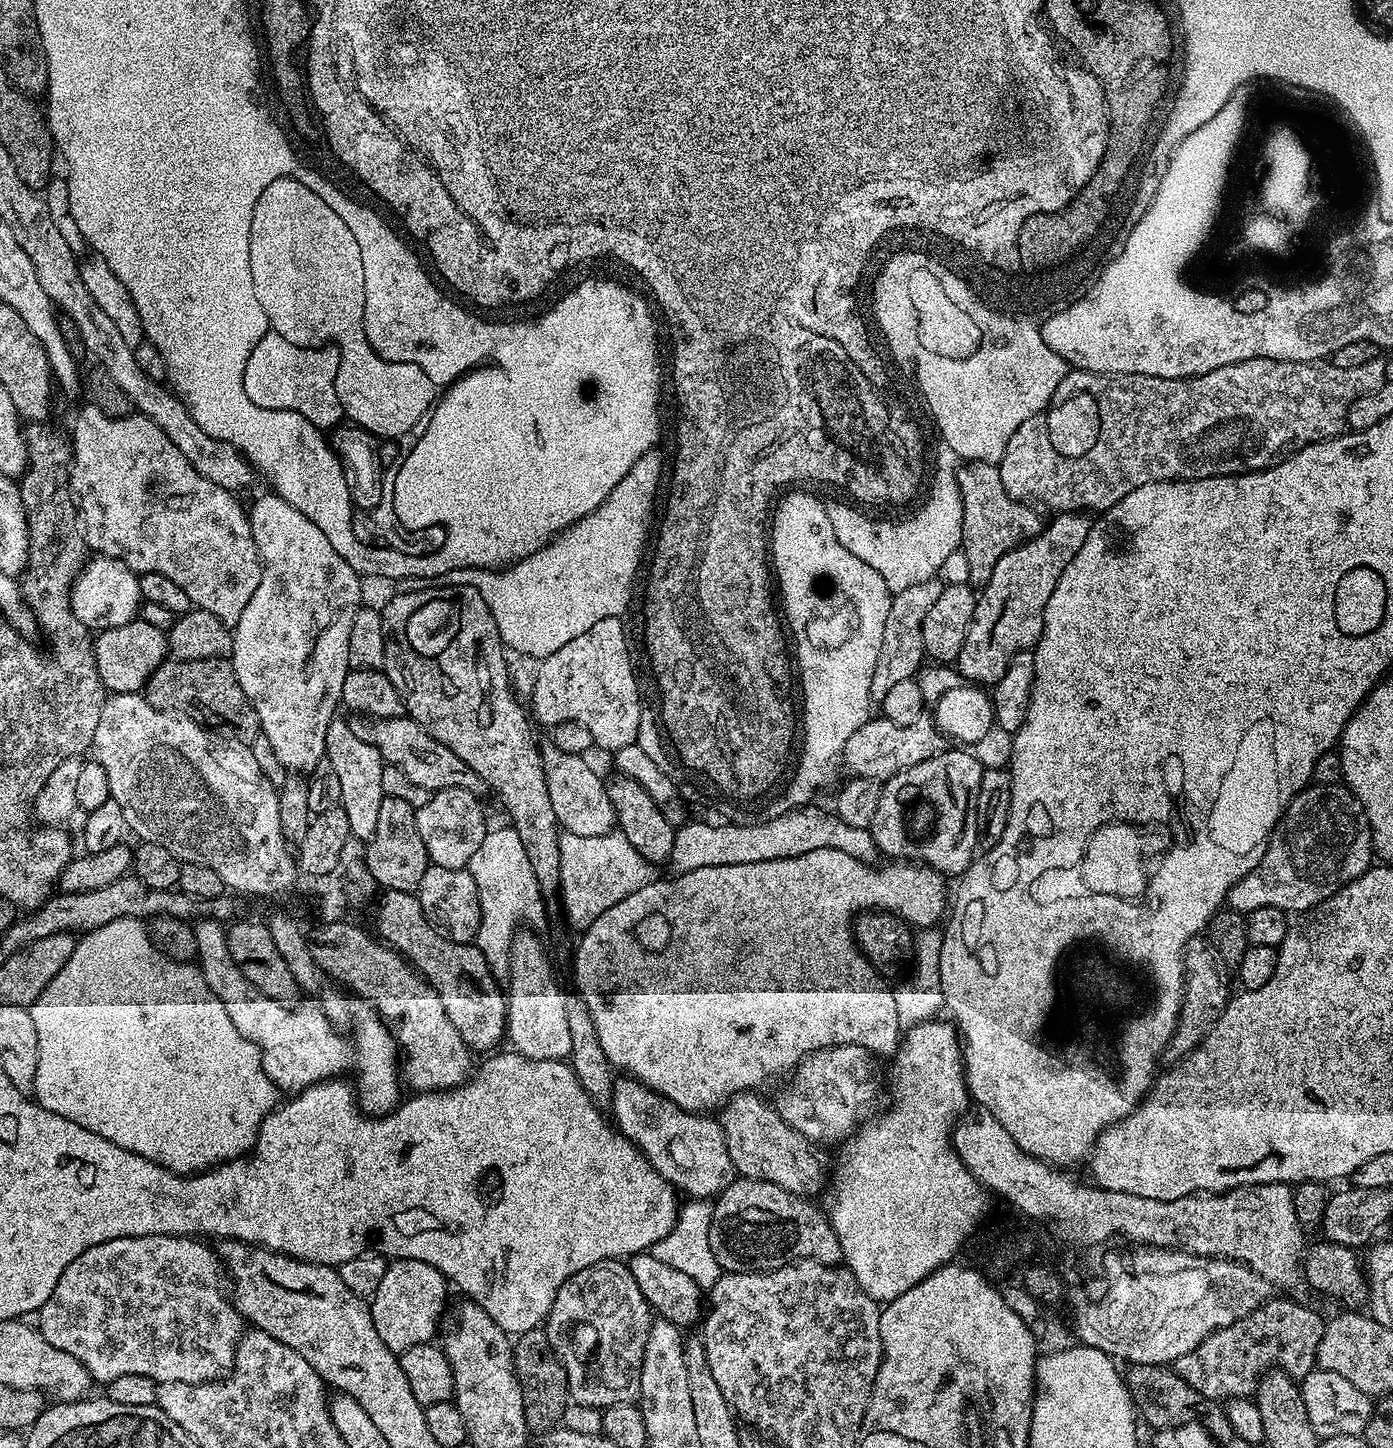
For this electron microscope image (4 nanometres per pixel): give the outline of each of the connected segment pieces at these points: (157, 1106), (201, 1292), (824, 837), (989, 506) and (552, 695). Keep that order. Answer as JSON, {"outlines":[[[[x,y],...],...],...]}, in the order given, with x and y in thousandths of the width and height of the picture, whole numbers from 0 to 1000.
{"outlines":[[[[88,633],[70,642],[60,644],[55,648],[50,664],[39,673],[36,681],[30,684],[29,689],[22,695],[22,698],[24,703],[24,711],[27,711],[27,742],[24,744],[26,762],[39,769],[45,769],[45,772],[50,775],[56,775],[56,778],[62,778],[62,780],[67,783],[73,783],[76,789],[82,789],[82,791],[88,791],[88,794],[93,794],[129,812],[149,809],[162,801],[170,801],[176,798],[184,790],[190,773],[202,762],[202,757],[198,748],[191,742],[191,739],[188,739],[185,722],[171,714],[168,706],[165,706],[165,700],[162,700],[162,695],[159,695],[154,684],[148,681],[148,675],[143,668],[138,664],[123,663],[116,660],[108,651],[106,639],[103,635]]],[[[100,854],[99,855],[82,855],[73,858],[70,860],[65,860],[47,877],[45,877],[45,883],[42,883],[42,888],[39,888],[39,894],[33,896],[33,899],[27,907],[27,916],[33,927],[42,932],[47,932],[50,938],[56,938],[59,943],[65,949],[67,954],[77,957],[80,953],[88,949],[105,949],[105,952],[112,954],[113,956],[119,954],[136,954],[137,956],[148,956],[164,950],[169,941],[169,930],[172,923],[177,919],[177,912],[169,903],[169,900],[163,894],[158,893],[158,878],[159,881],[159,871],[154,864],[149,862],[147,857],[136,854]]],[[[578,557],[570,561],[565,561],[559,565],[552,566],[551,569],[533,569],[531,568],[519,568],[520,569],[496,569],[492,568],[485,572],[484,587],[481,597],[485,599],[486,603],[501,601],[504,598],[524,598],[534,595],[553,595],[556,593],[570,593],[573,590],[581,590],[581,587],[598,586],[604,587],[604,590],[610,590],[610,593],[616,593],[622,597],[629,597],[633,589],[629,585],[625,572],[609,570],[604,565],[597,560],[591,561],[587,557]]],[[[708,318],[693,320],[687,325],[686,332],[691,344],[691,366],[688,370],[691,374],[692,390],[695,392],[694,400],[698,404],[706,405],[709,403],[711,396],[714,396],[716,385],[745,369],[749,365],[750,360],[747,359],[743,354],[744,352],[740,347],[729,345],[722,341],[722,336],[719,336],[718,325],[714,320]]],[[[444,427],[426,430],[421,438],[415,438],[412,443],[406,443],[403,449],[398,449],[398,452],[390,454],[385,459],[388,459],[382,472],[382,489],[380,486],[385,501],[418,499],[424,504],[426,515],[434,517],[436,521],[457,513],[460,479],[453,459],[452,440]]]]}

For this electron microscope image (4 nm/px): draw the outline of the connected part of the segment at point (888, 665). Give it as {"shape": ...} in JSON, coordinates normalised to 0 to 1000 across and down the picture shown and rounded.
{"shape":[[[674,400],[659,402],[651,407],[642,410],[639,416],[639,424],[636,424],[636,432],[633,435],[633,449],[630,449],[630,460],[627,460],[627,468],[625,468],[625,479],[627,484],[636,482],[637,478],[645,471],[655,469],[665,456],[662,443],[662,430],[665,424],[673,416],[678,403]]]}

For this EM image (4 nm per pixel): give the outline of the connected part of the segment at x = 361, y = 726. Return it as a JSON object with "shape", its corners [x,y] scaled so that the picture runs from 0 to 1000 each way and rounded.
{"shape":[[[253,493],[249,495],[251,504],[260,510],[260,512],[266,512],[273,519],[276,528],[286,529],[297,543],[306,543],[309,547],[317,547],[321,544],[334,544],[338,547],[345,548],[348,546],[349,543],[326,518],[320,518],[314,510],[309,506],[295,494],[291,493],[283,496],[274,496],[271,497],[266,494]]]}

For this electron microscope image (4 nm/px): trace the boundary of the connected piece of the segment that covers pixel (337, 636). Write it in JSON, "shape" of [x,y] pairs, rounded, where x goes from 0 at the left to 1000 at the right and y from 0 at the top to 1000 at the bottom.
{"shape":[[[187,343],[177,352],[179,366],[182,369],[184,379],[187,383],[187,401],[182,413],[177,416],[177,421],[171,427],[167,438],[165,458],[171,468],[171,474],[185,493],[189,508],[194,512],[200,526],[210,535],[223,535],[225,529],[233,524],[234,504],[245,488],[246,471],[251,463],[251,432],[254,432],[254,424],[260,419],[258,403],[260,398],[243,385],[240,377],[217,355],[211,352],[208,347],[201,343]]]}

